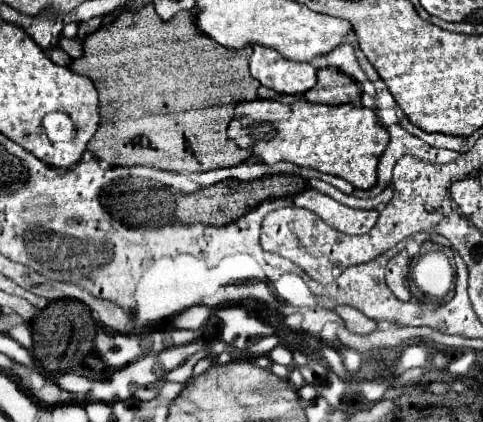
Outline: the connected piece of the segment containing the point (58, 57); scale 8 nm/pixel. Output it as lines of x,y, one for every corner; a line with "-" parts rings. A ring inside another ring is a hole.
60,47
50,49
50,51
48,51
48,55
50,55
50,59
52,59
56,65
60,65
60,67
68,67
68,65
72,63
72,59
68,57
68,53
64,53

